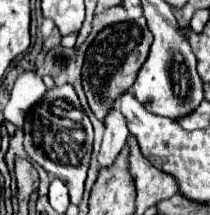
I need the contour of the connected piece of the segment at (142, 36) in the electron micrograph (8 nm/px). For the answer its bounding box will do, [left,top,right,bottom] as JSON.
[83,17,153,121]

